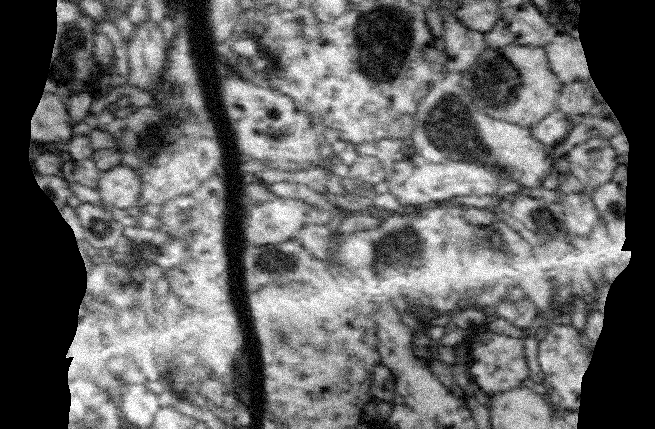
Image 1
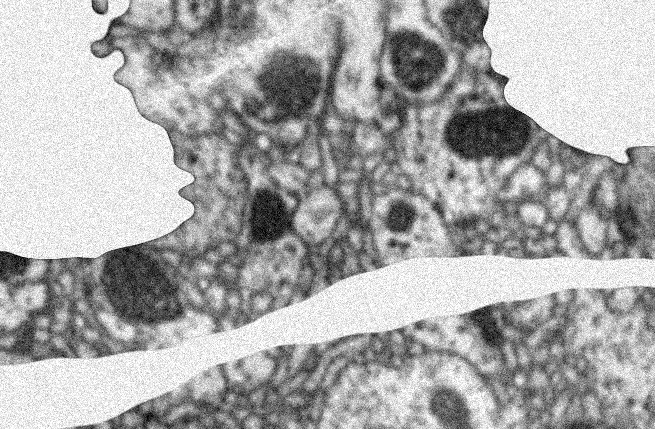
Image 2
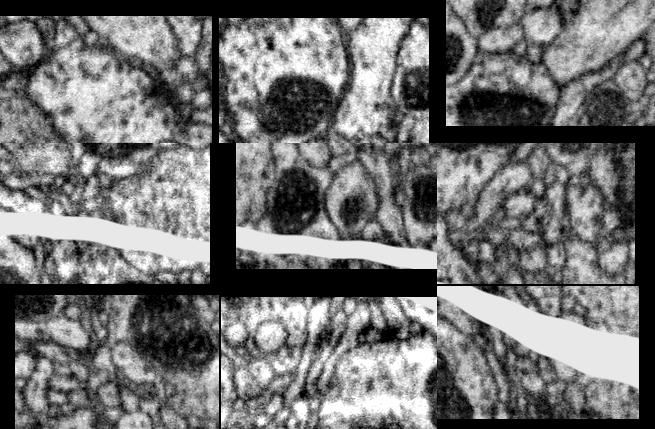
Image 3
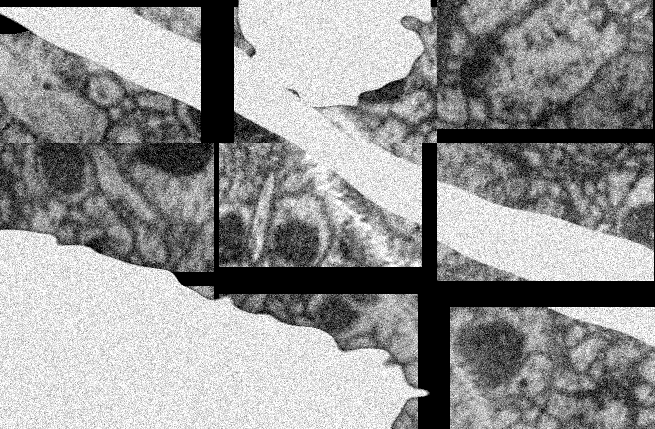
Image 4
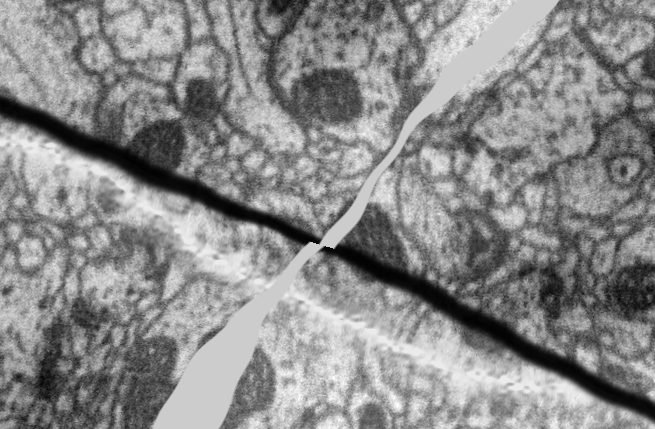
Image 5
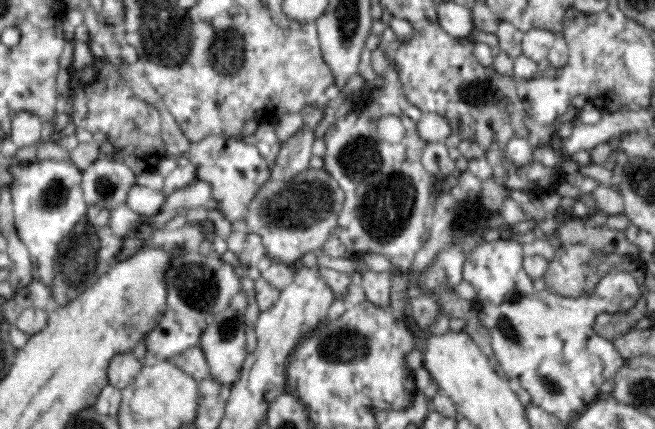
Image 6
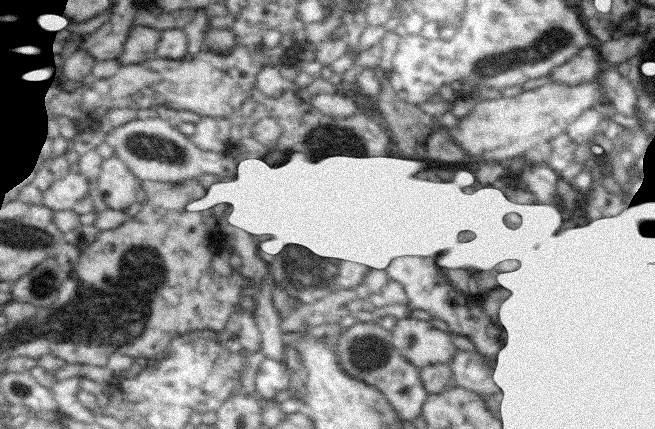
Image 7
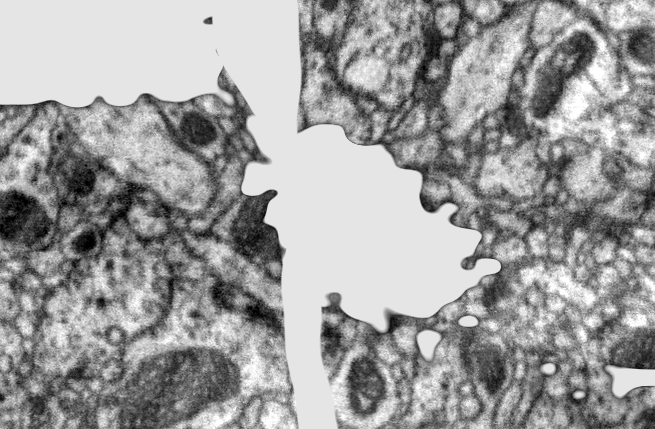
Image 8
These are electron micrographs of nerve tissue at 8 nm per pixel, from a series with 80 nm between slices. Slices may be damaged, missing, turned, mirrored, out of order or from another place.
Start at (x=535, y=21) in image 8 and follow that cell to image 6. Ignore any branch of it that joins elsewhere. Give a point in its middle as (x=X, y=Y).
(x=548, y=428)

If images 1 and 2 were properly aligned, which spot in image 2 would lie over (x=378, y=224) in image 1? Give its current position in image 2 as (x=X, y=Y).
(x=314, y=123)

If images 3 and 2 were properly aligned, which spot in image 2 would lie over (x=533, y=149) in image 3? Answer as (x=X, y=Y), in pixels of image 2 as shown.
(x=537, y=157)

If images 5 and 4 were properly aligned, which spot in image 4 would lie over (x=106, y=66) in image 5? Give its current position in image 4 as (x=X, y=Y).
(x=117, y=99)

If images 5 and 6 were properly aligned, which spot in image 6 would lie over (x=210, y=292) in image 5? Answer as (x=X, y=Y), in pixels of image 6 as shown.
(x=202, y=116)

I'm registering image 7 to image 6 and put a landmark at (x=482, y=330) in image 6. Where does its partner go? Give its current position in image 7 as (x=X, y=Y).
(x=479, y=95)

